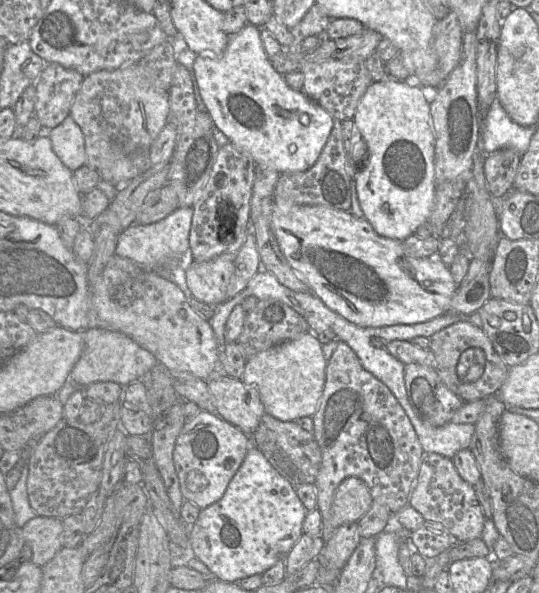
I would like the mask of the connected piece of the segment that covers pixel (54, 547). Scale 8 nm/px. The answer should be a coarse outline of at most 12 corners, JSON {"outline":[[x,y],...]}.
{"outline":[[37,516],[22,527],[31,561],[43,567],[62,547],[61,519]]}

